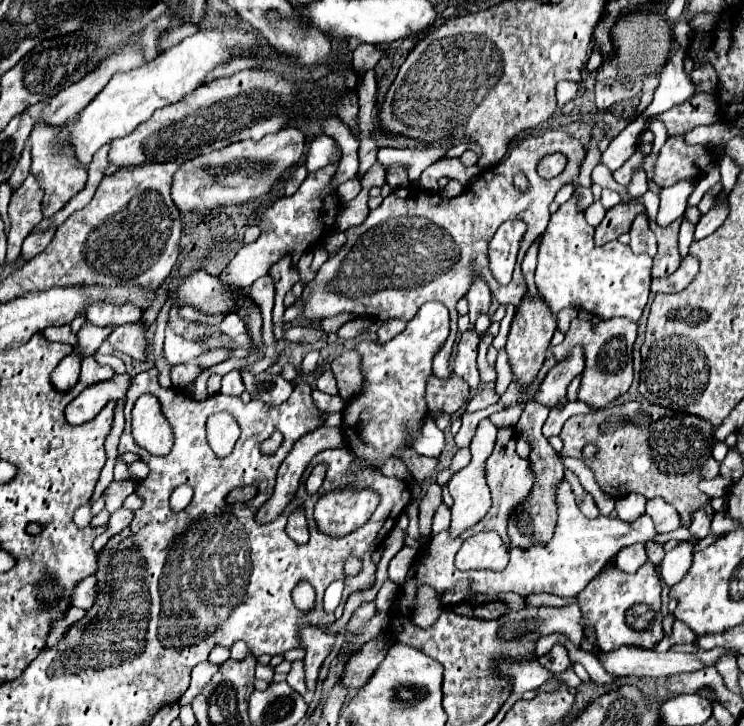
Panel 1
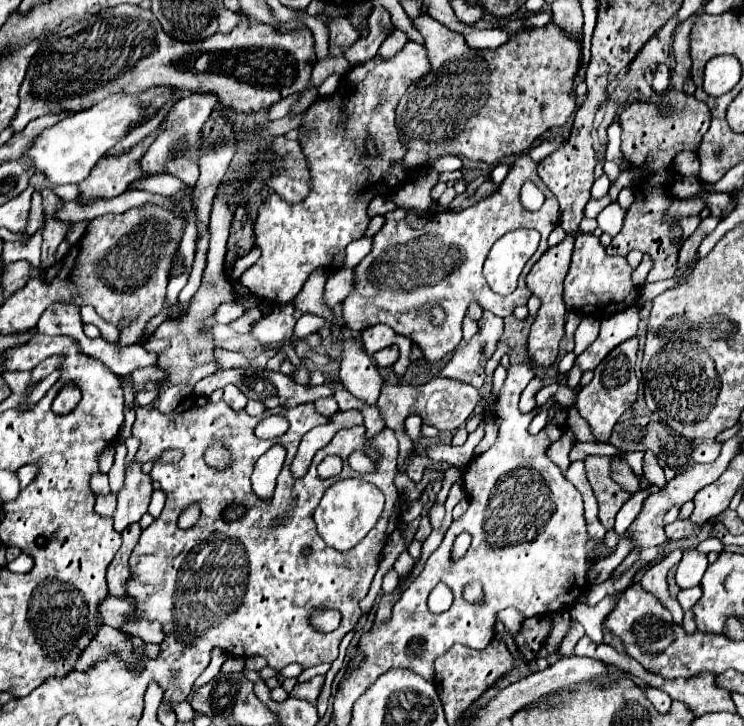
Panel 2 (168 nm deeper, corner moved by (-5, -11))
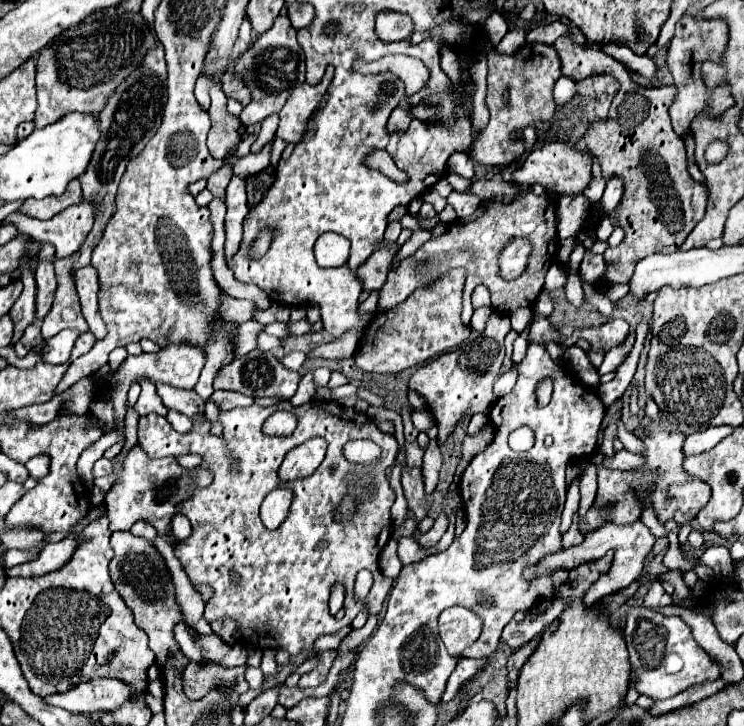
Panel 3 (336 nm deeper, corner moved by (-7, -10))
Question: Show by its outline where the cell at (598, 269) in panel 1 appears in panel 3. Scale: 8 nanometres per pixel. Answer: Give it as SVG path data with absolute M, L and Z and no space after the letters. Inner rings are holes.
M591 250L585 252L585 258L581 262L581 276L583 280L587 280L589 284L605 284L605 270L607 264L603 260L601 254L593 254Z

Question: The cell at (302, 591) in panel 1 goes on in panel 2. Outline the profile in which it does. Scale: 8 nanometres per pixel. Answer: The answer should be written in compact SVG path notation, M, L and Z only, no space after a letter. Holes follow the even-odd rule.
M315 609L309 615L309 623L319 631L319 633L329 633L339 627L341 613L335 609Z

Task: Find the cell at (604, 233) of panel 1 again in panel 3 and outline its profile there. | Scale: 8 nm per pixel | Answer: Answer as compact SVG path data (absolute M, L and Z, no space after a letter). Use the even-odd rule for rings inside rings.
M567 36L553 42L553 48L561 60L561 74L573 80L585 80L593 74L607 72L619 78L619 102L613 102L609 114L601 122L593 122L583 142L593 148L593 154L601 162L603 178L621 178L623 196L617 204L617 220L625 232L619 246L607 248L603 258L607 262L605 278L609 282L629 280L635 264L655 252L675 252L685 242L689 232L705 214L705 188L695 182L687 170L685 144L673 132L669 122L669 102L675 98L675 86L643 88L627 76L627 68L615 58L595 48L573 46Z

